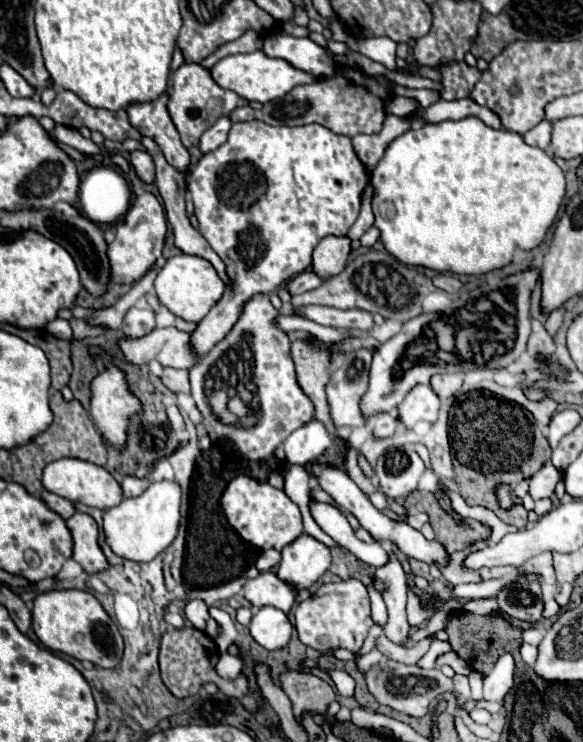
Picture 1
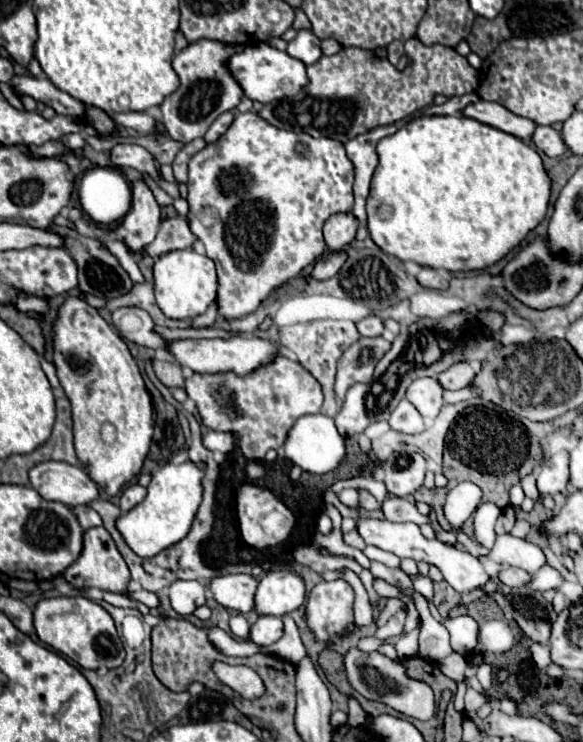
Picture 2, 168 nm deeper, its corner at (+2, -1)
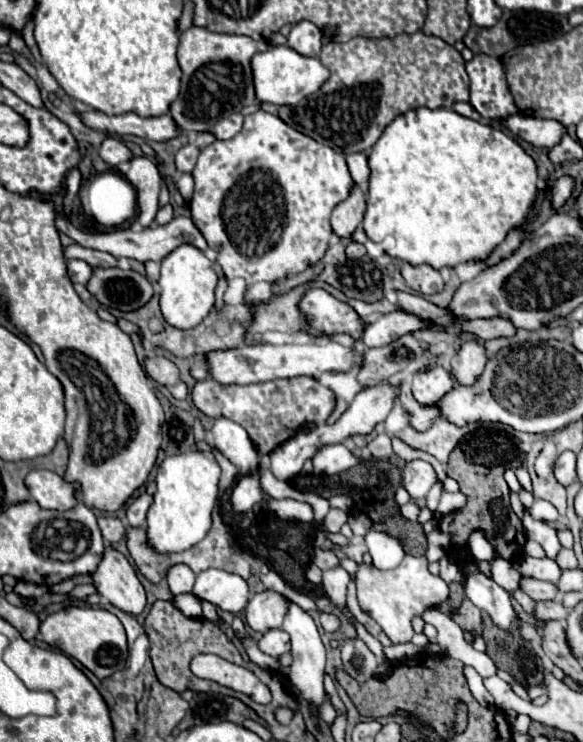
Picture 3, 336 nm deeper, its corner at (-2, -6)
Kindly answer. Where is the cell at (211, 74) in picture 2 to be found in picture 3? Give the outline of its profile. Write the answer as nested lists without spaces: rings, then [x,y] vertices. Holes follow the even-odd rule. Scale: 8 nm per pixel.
[[[189,28],[179,38],[177,60],[183,70],[181,94],[171,104],[171,116],[183,132],[211,132],[213,126],[227,114],[241,112],[245,106],[255,102],[253,78],[251,78],[251,56],[265,52],[267,42],[257,42],[249,36],[213,34],[205,28]]]

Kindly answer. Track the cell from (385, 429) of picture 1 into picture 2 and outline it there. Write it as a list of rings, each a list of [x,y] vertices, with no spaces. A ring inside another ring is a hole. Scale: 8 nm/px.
[[[403,399],[397,409],[391,413],[389,417],[389,423],[395,431],[401,431],[401,433],[421,433],[425,429],[423,425],[423,417],[421,413],[415,409],[415,405],[407,399]]]

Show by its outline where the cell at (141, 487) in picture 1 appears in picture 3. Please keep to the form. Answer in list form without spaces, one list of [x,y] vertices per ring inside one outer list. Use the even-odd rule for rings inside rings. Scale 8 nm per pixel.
[[[141,494],[139,498],[135,498],[129,504],[129,508],[127,508],[127,520],[129,520],[131,526],[141,526],[141,528],[145,526],[145,514],[147,514],[151,502],[153,502],[153,498],[149,494]]]

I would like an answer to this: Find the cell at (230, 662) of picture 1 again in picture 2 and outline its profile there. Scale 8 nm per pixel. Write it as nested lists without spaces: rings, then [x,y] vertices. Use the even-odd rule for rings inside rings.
[[[215,661],[213,673],[219,677],[221,683],[231,687],[245,699],[259,699],[265,693],[265,685],[263,685],[261,677],[249,667],[243,667],[243,665],[233,667],[233,665]]]

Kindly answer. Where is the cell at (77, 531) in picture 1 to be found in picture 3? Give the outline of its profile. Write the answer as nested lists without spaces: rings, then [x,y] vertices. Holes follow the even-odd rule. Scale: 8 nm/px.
[[[105,546],[103,558],[95,572],[91,572],[93,586],[97,592],[107,598],[113,606],[121,608],[127,614],[141,614],[147,600],[145,590],[133,570],[133,566],[127,562],[127,558],[117,552],[113,546]]]

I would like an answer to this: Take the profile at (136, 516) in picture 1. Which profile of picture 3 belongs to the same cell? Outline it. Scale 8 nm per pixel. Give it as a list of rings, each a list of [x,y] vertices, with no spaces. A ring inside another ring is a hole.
[[[187,452],[179,456],[169,456],[161,462],[157,470],[157,492],[155,500],[147,512],[147,544],[157,554],[183,552],[195,546],[211,528],[211,510],[217,500],[221,468],[213,458],[207,458],[201,452]]]

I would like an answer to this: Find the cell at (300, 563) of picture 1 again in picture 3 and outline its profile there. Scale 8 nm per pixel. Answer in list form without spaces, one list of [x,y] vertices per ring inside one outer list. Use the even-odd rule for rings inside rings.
[[[263,590],[249,600],[245,610],[245,620],[255,632],[267,632],[271,628],[281,628],[285,614],[289,610],[289,598],[275,590]]]

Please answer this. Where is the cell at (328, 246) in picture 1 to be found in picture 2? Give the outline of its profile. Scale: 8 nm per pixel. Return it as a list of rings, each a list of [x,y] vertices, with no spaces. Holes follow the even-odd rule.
[[[335,213],[333,217],[329,217],[329,221],[325,221],[325,243],[329,251],[337,251],[347,247],[353,239],[355,239],[355,231],[357,231],[357,217],[353,217],[353,213]]]

